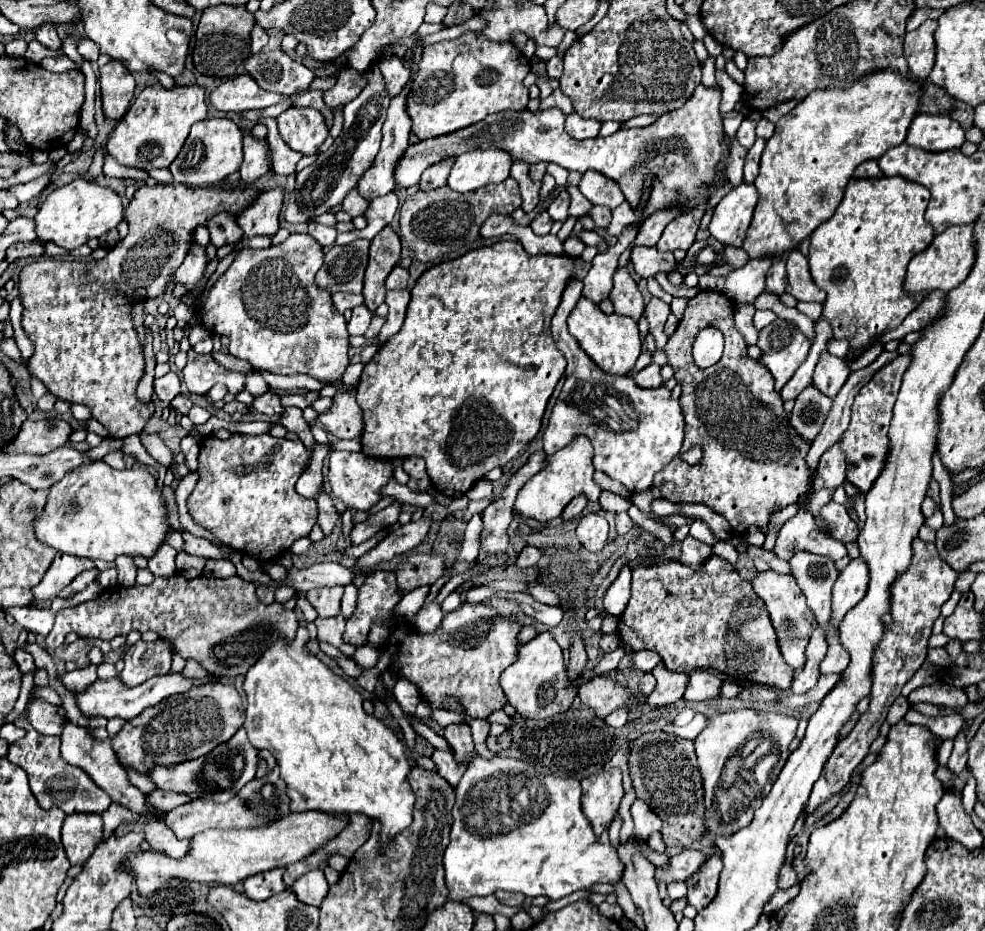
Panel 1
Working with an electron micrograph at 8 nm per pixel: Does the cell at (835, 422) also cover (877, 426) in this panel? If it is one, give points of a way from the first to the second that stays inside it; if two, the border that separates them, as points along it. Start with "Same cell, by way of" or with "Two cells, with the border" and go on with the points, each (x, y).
Two cells, with the border (840, 442), (842, 435), (849, 427), (851, 408), (856, 395), (884, 365), (891, 363), (899, 355)

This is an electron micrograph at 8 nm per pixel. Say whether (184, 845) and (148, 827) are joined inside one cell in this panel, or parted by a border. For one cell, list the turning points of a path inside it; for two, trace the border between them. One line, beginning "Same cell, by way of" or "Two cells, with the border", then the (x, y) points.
Same cell, by way of (183, 846)

